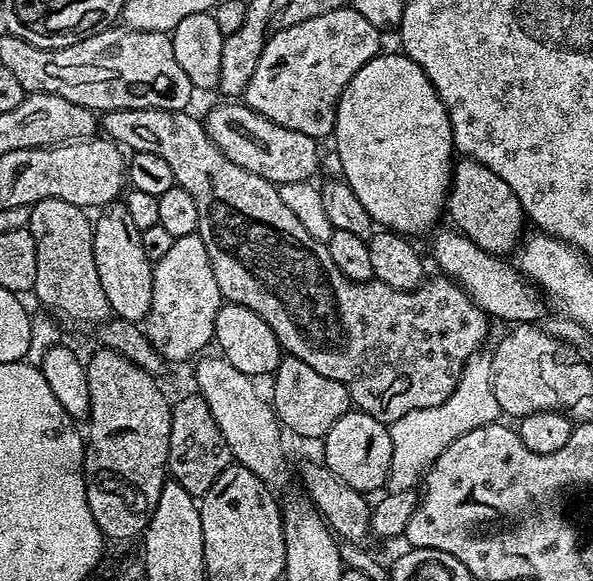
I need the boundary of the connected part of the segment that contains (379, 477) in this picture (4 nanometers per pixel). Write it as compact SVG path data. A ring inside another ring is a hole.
M358 410L346 412L337 422L333 422L333 430L329 430L321 441L323 447L322 463L326 464L341 482L349 482L353 490L364 494L378 493L387 483L389 466L393 458L393 442L390 427L377 418Z

